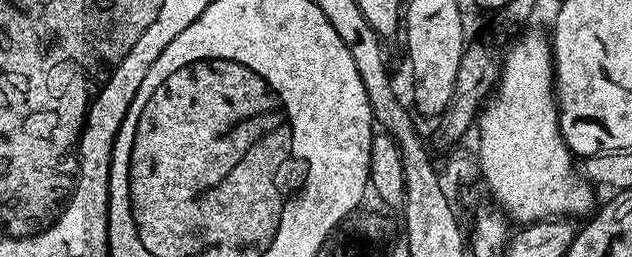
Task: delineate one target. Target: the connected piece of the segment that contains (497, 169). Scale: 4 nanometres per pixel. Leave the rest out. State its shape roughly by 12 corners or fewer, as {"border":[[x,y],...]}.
{"border":[[525,34],[476,120],[517,224],[594,209],[557,119],[553,47]]}

